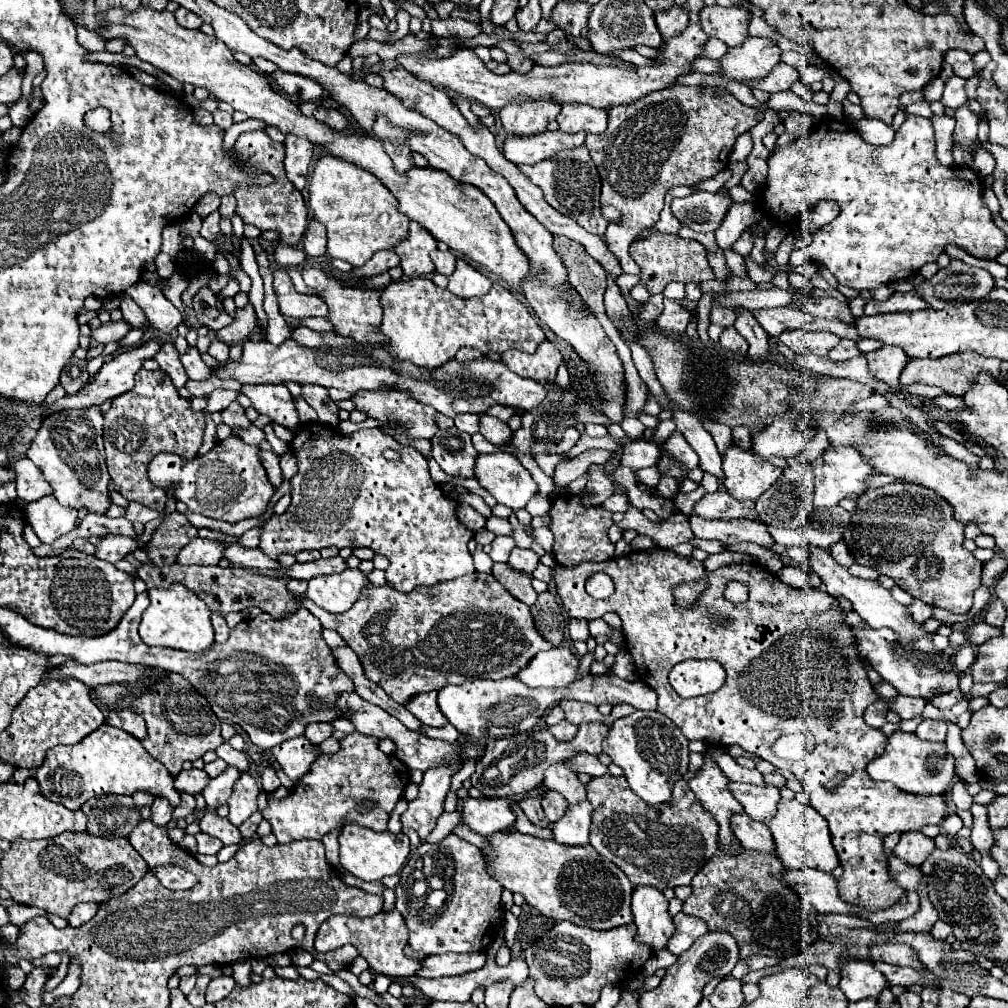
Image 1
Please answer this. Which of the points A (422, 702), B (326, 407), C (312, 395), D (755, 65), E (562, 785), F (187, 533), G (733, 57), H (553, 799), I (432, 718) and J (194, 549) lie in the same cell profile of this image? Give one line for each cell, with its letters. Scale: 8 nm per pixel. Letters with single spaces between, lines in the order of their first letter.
A I
B C
D G
E
F
H
J

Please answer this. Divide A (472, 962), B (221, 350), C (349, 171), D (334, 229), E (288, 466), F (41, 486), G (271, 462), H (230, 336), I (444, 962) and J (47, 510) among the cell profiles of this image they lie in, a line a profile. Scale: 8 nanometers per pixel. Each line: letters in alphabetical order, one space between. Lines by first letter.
A I
B
C D
E
F
G
H
J

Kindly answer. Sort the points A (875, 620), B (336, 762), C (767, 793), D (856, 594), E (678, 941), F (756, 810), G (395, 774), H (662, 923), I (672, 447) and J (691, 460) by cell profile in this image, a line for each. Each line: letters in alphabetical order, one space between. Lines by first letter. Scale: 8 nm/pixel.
A D
B G
C F
E
H
I J

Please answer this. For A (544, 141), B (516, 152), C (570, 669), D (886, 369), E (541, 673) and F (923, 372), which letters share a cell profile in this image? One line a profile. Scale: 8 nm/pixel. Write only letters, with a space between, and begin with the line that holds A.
A B
C E
D
F

